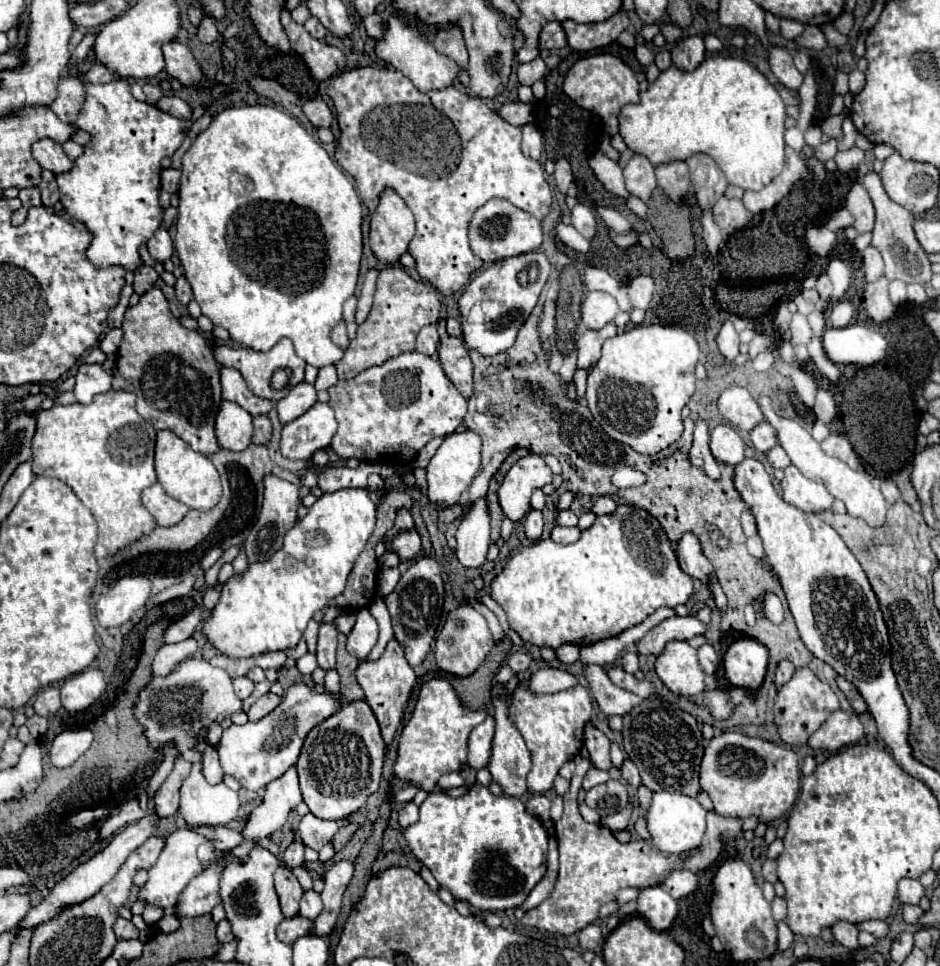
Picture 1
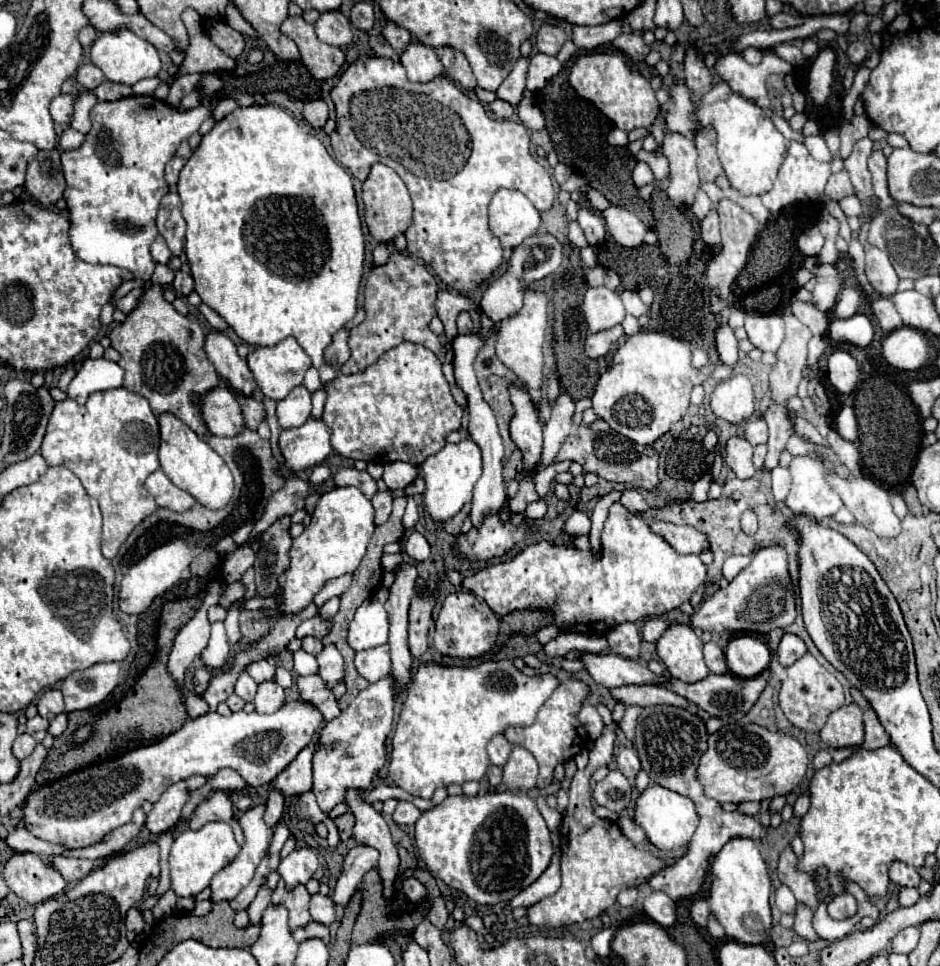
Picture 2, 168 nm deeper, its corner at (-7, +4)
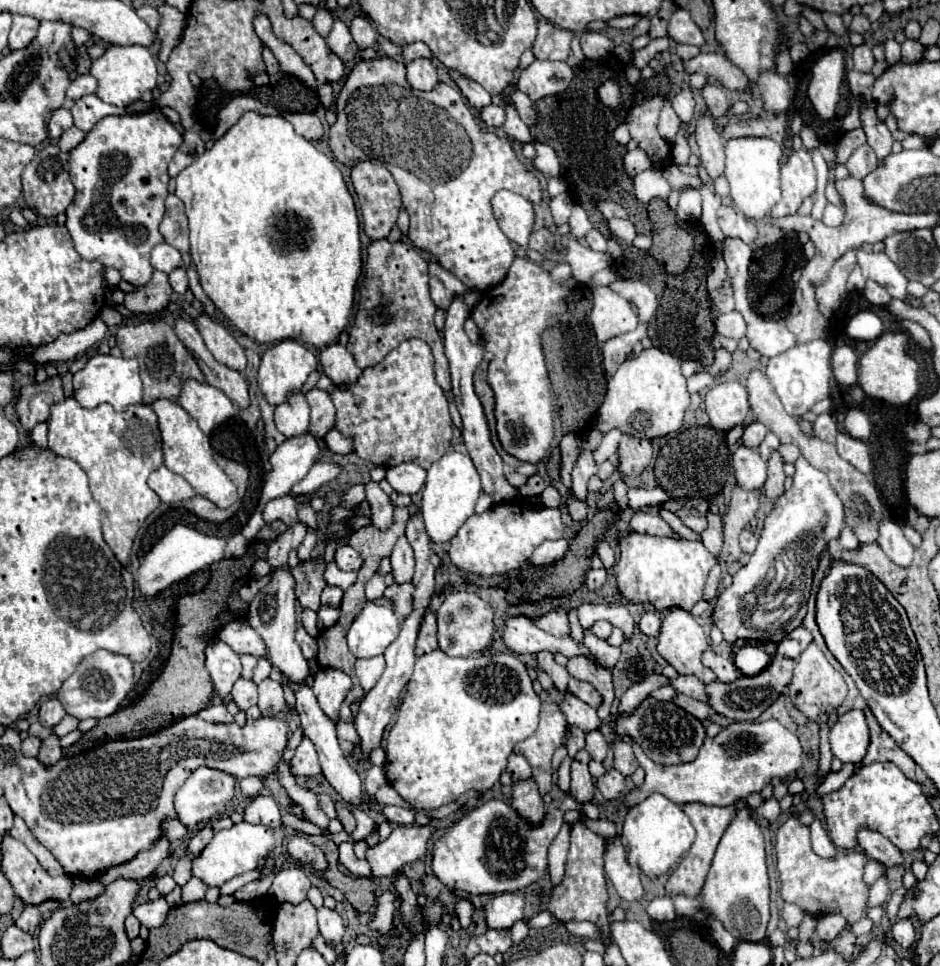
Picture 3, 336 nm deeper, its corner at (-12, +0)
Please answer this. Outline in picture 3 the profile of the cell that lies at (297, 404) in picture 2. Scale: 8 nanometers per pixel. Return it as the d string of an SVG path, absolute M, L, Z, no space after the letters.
M298 392L298 394L292 394L288 402L276 406L274 422L276 422L276 428L286 438L306 434L310 430L310 406L306 402L306 396Z

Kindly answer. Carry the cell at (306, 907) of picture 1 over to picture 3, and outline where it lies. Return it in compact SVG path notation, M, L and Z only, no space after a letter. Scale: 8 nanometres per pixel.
M322 906L318 910L318 928L320 928L320 934L326 938L328 944L342 942L344 924L342 924L342 918L336 910L330 910L330 908Z

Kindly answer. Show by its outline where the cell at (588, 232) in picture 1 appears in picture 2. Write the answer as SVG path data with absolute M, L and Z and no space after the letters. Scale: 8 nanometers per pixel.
M581 208L577 222L579 222L579 226L581 226L581 230L583 230L583 234L591 246L597 246L603 240L605 222L603 222L601 214L597 214L591 208Z

